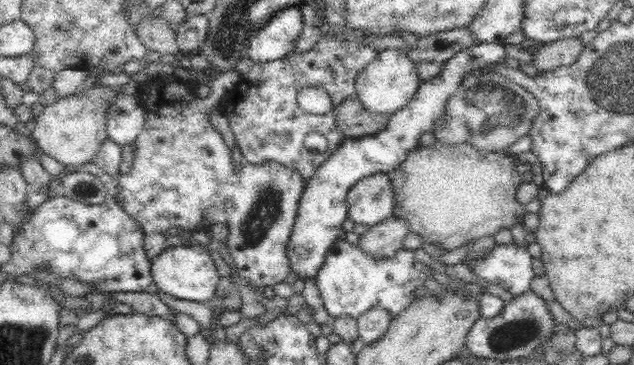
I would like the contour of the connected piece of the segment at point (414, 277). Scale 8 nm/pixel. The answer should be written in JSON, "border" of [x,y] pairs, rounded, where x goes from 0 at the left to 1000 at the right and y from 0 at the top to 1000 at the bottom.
{"border":[[[538,652],[516,690],[505,734],[495,764],[522,874],[541,863],[563,871],[588,841],[609,847],[618,871],[626,868],[656,819],[651,797],[667,784],[670,767],[685,764],[680,729],[655,715],[651,685],[632,679],[620,704],[591,707]]]}

